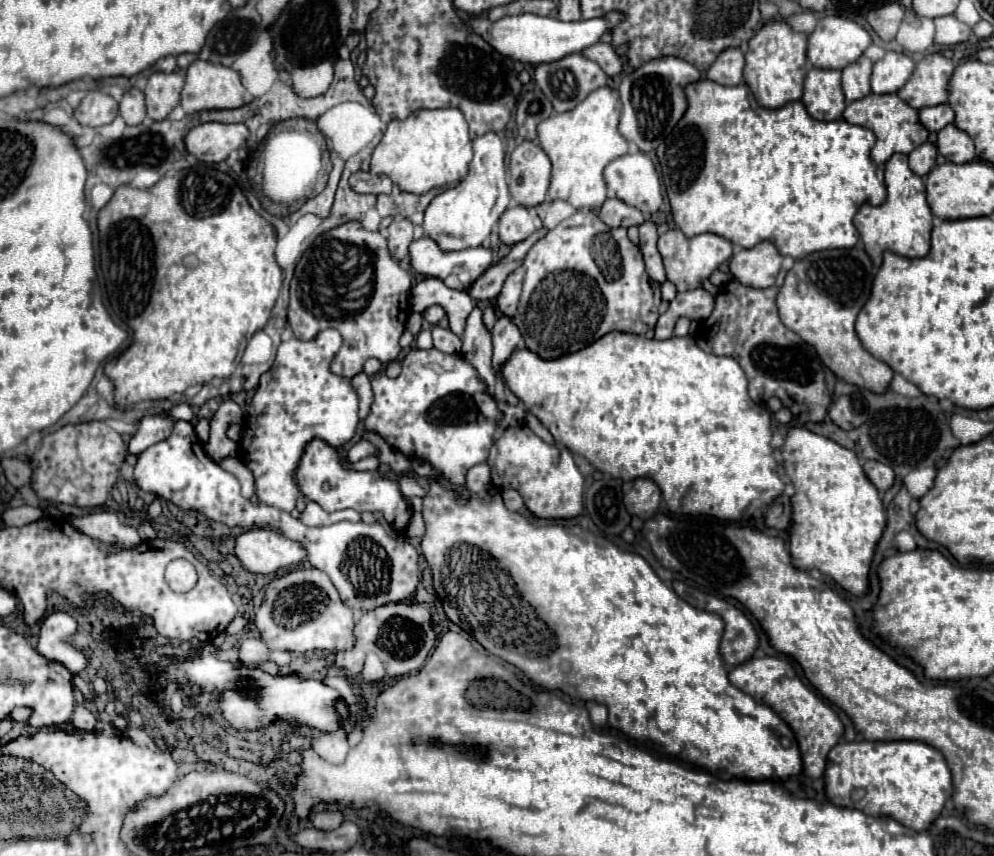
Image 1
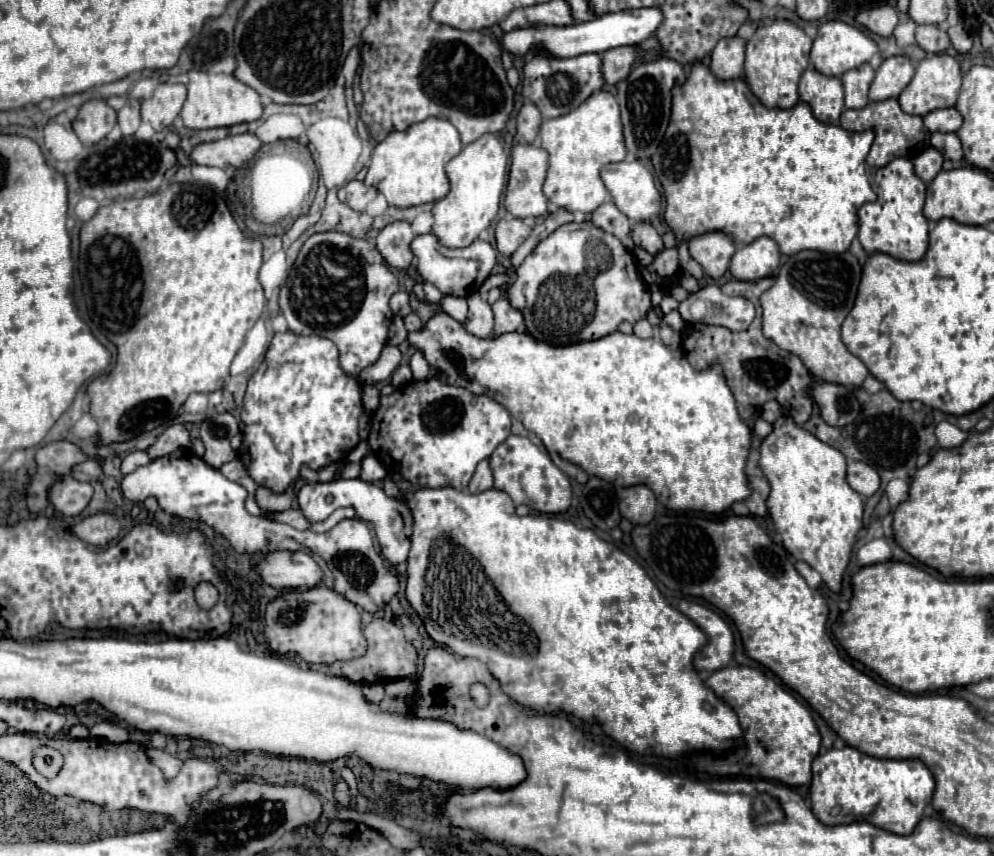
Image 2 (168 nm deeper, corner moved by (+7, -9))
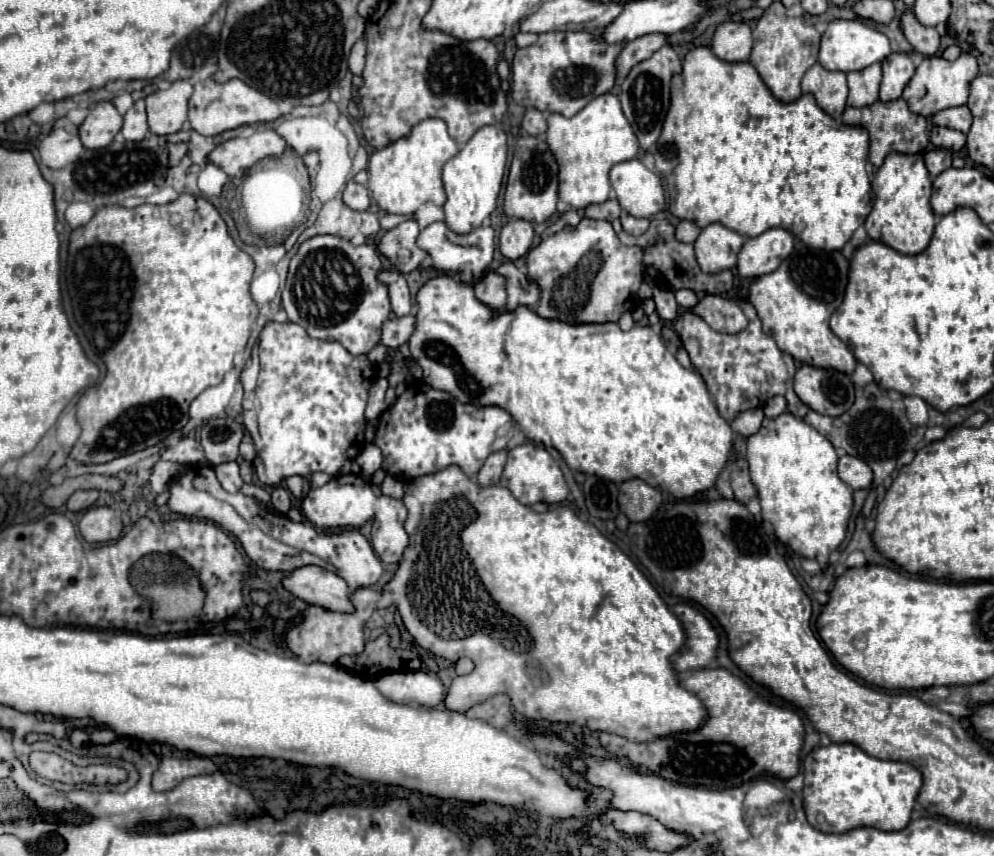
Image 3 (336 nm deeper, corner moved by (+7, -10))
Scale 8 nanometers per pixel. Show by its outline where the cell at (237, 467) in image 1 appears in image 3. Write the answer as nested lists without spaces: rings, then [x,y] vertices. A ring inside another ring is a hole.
[[[276,487],[276,489],[272,491],[272,505],[274,505],[276,511],[288,513],[288,509],[290,509],[290,493],[288,493],[288,489]]]

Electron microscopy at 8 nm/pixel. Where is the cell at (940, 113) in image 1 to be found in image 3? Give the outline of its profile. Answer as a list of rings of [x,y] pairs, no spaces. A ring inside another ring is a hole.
[[[966,105],[962,107],[950,107],[950,109],[942,109],[932,117],[934,125],[944,125],[962,133],[968,133],[970,125],[972,125],[972,113]]]

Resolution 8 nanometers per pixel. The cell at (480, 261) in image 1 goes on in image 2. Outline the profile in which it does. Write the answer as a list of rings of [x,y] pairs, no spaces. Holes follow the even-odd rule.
[[[422,234],[412,240],[410,250],[418,260],[416,264],[418,274],[426,282],[432,282],[434,286],[438,286],[438,290],[448,296],[462,296],[462,298],[472,296],[474,292],[478,292],[478,288],[484,284],[484,280],[492,274],[496,266],[496,250],[484,240],[474,240],[474,244],[466,248],[448,250],[442,244],[438,244],[434,234]]]

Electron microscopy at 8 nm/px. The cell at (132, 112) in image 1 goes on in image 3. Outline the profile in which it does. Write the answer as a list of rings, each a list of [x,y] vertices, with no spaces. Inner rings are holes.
[[[138,99],[132,109],[124,115],[122,135],[126,141],[142,141],[148,135],[148,121],[146,121],[146,107],[144,99]]]

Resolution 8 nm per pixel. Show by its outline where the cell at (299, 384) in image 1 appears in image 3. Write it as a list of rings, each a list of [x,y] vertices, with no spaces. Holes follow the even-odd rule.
[[[268,321],[264,325],[264,329],[259,336],[258,342],[252,349],[250,363],[242,369],[242,375],[240,375],[240,381],[244,385],[244,401],[242,401],[242,407],[244,407],[244,413],[242,413],[243,426],[250,434],[254,447],[256,449],[256,459],[254,459],[254,469],[258,473],[258,479],[272,487],[272,485],[278,485],[284,481],[284,477],[290,477],[290,475],[300,475],[300,477],[308,477],[310,473],[314,471],[324,471],[328,473],[330,477],[338,475],[340,467],[348,461],[348,459],[354,459],[362,447],[364,447],[364,431],[366,431],[366,417],[364,417],[364,409],[366,409],[366,401],[368,401],[368,389],[370,389],[370,383],[374,383],[374,379],[378,377],[378,367],[372,367],[372,363],[368,361],[366,355],[352,355],[350,351],[346,351],[338,341],[318,341],[318,339],[312,339],[308,337],[308,333],[296,325],[296,323],[274,323],[274,321]]]

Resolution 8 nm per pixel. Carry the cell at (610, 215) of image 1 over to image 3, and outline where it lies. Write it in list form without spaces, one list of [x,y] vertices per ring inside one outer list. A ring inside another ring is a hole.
[[[608,199],[598,205],[588,205],[584,209],[584,215],[590,219],[604,219],[604,221],[614,221],[620,217],[620,205],[616,199]]]

